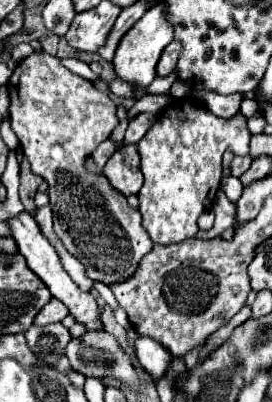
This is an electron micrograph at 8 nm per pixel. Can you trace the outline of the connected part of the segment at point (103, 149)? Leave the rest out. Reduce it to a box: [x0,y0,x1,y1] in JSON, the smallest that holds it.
[91,139,125,169]

